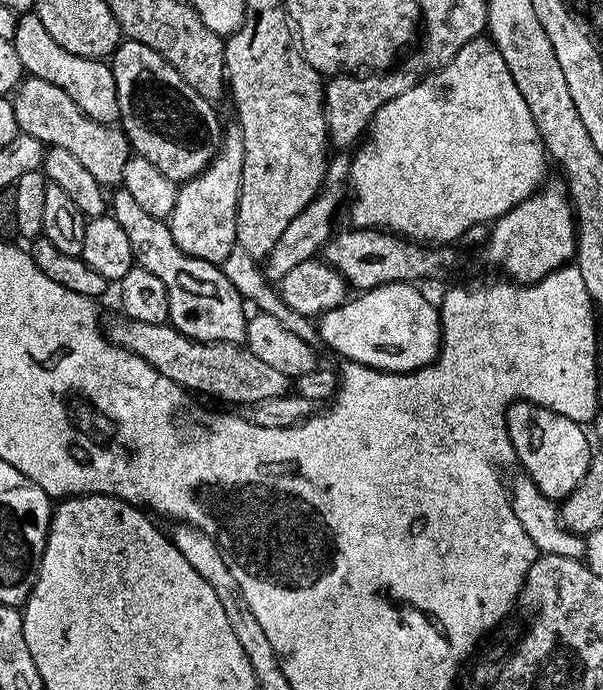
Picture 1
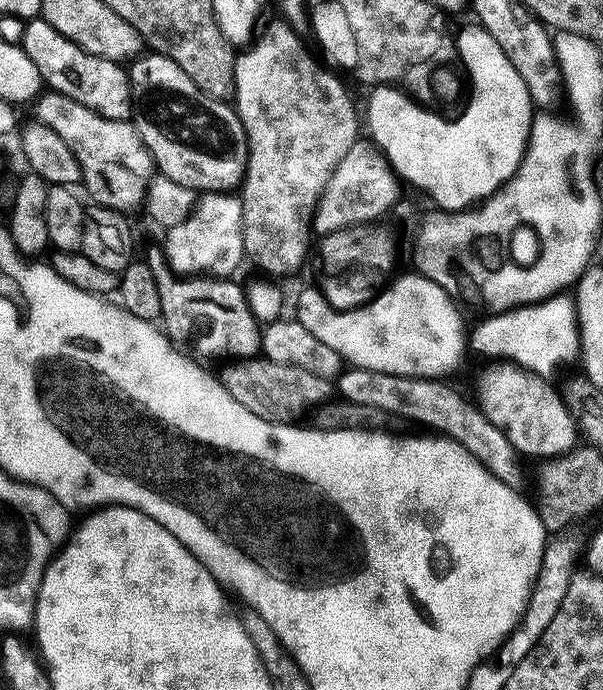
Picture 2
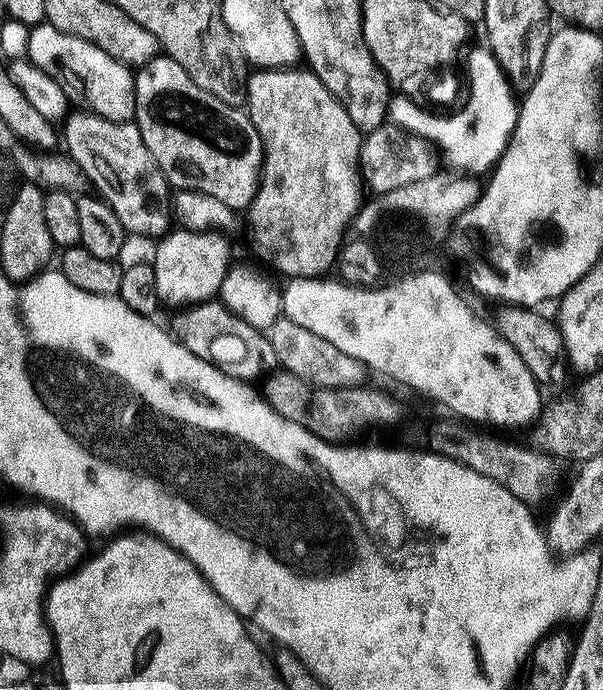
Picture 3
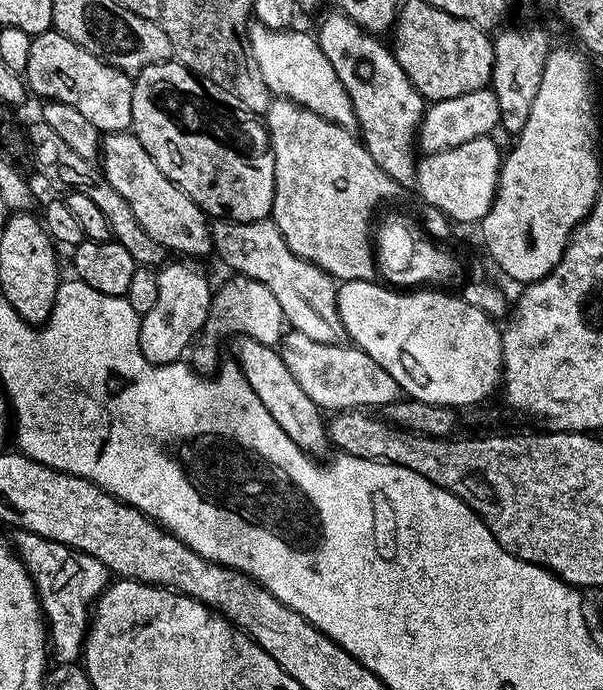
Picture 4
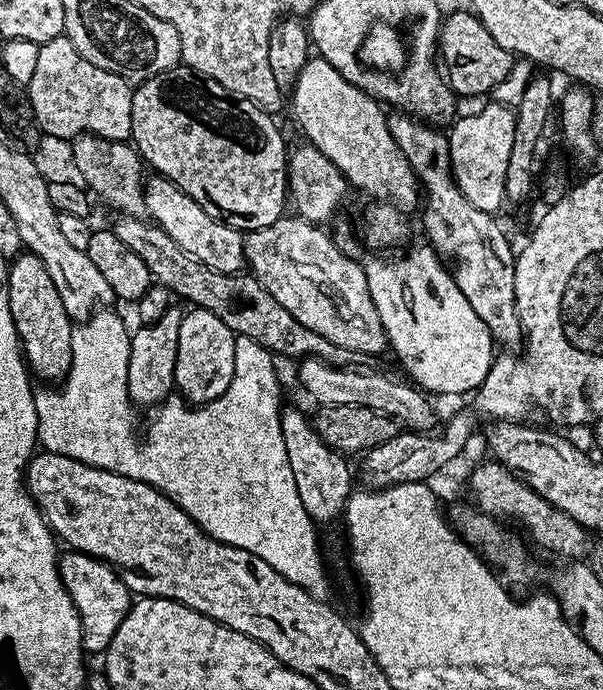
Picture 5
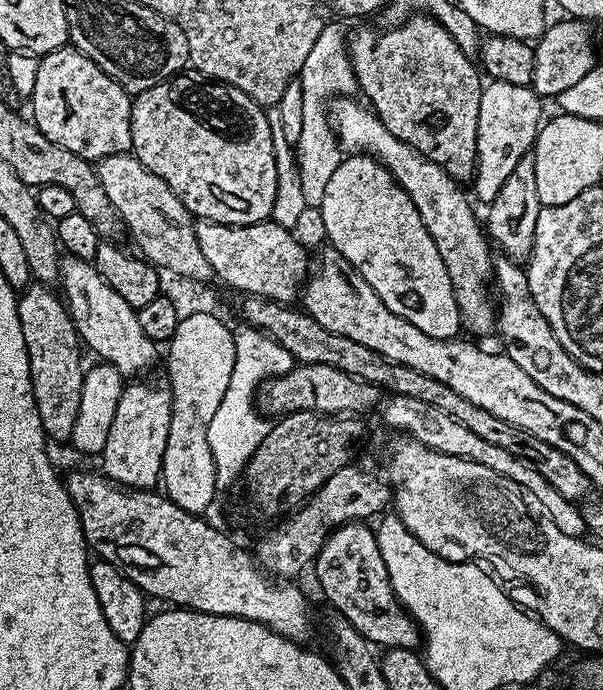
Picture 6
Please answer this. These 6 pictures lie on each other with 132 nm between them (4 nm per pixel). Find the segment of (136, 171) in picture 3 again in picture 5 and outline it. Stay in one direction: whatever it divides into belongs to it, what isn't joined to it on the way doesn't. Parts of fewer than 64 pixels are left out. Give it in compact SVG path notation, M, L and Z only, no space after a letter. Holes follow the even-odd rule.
M152 174L145 179L144 211L150 217L151 223L170 234L170 238L174 238L174 242L182 246L186 254L194 254L198 262L206 262L210 270L239 272L245 267L244 236L241 229L210 218L210 214L206 214L206 210L202 210L202 206L198 206L198 202L194 202L190 194L186 194L165 176Z

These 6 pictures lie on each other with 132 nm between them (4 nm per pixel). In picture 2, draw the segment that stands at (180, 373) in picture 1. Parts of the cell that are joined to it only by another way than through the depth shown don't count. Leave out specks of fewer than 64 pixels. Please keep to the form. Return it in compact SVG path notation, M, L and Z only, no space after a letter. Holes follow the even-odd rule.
M240 358L235 362L228 362L224 373L219 373L218 379L229 394L250 414L263 420L270 420L273 424L291 424L299 421L299 416L321 404L331 401L334 396L333 381L322 378L318 374L310 374L310 370L302 370L293 364L283 364L263 358Z

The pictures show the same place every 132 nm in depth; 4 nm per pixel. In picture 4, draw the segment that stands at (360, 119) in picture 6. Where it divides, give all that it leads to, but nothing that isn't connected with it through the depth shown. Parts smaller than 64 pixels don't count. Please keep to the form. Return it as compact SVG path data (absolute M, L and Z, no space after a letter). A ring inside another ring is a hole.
M253 23L248 29L248 45L262 74L262 82L271 90L273 97L293 100L306 110L326 118L330 122L351 129L357 123L352 109L350 94L334 72L334 66L326 54L322 54L315 35L309 32L285 30L273 32L265 24Z

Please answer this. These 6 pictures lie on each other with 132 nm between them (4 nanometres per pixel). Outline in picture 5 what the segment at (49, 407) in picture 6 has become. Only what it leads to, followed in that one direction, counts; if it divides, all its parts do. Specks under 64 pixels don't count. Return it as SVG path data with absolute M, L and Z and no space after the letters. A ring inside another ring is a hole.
M23 251L8 265L8 297L10 298L10 314L16 323L16 332L20 336L20 347L25 361L33 373L41 376L44 382L60 382L72 368L72 329L74 321L66 314L66 306L62 306L62 297L58 294L58 286L42 266L42 258L33 252Z

